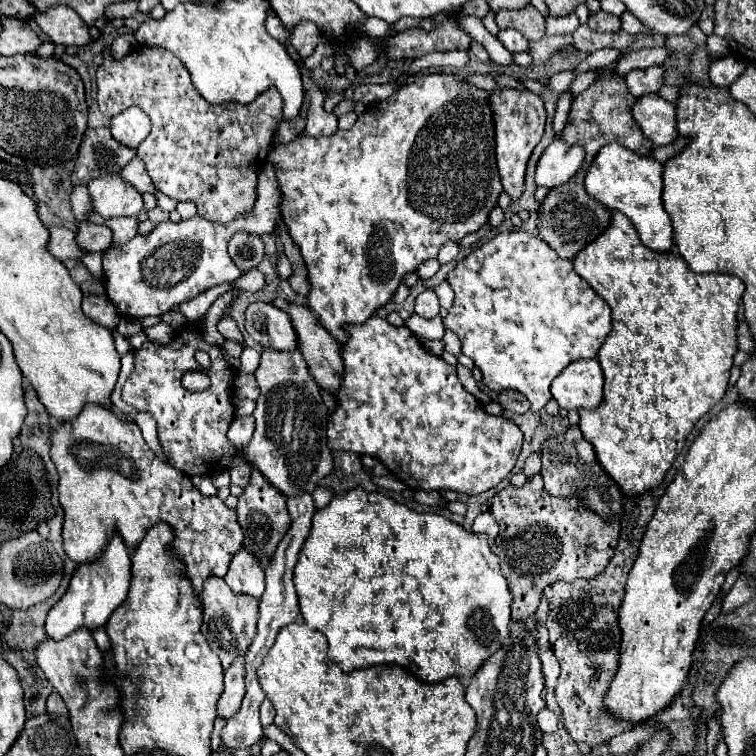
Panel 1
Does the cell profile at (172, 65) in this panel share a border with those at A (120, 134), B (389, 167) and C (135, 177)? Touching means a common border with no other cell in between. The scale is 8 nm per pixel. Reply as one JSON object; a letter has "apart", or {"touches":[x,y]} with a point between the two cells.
{"A":{"touches":[147,117]},"B":{"touches":[268,151]},"C":{"touches":[147,172]}}

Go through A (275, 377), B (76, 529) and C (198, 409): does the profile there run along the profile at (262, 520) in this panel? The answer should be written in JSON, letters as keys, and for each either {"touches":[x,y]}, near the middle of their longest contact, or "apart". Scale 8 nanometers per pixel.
{"A":{"touches":[270,483]},"B":{"touches":[240,527]},"C":"apart"}

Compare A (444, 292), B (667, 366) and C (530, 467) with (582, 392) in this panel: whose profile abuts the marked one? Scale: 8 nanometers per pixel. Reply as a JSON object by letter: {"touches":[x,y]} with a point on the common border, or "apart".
{"A":"apart","B":{"touches":[602,387]},"C":"apart"}

